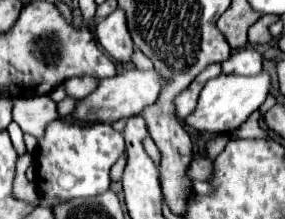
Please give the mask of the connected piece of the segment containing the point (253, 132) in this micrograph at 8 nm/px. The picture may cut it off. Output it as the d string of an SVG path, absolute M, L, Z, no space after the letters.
M257 109L241 128L235 130L239 138L267 138L267 132L259 126L259 118L261 118L259 115L260 111Z

